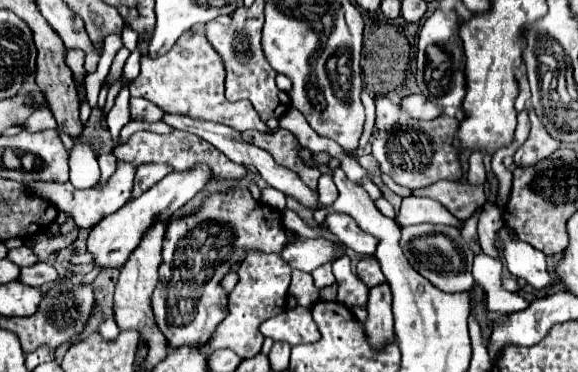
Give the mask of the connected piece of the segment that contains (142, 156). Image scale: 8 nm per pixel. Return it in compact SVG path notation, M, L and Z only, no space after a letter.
M141 131L141 133L135 133L129 137L129 141L121 147L117 147L115 151L115 157L119 161L129 161L133 163L135 167L137 165L143 165L143 163L169 163L175 171L187 171L191 169L193 165L197 163L207 163L213 171L213 177L215 179L241 179L245 177L247 169L243 165L237 165L237 163L231 163L225 155L221 155L221 151L217 151L211 143L203 141L201 137L197 135L191 135L191 133L185 133L185 131L173 131L169 135L157 135L157 133L147 133L147 131Z

